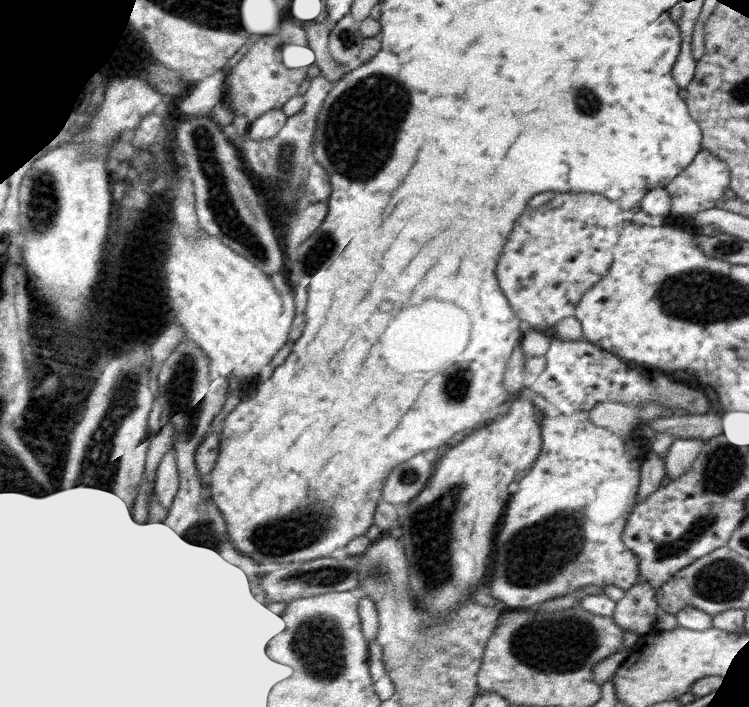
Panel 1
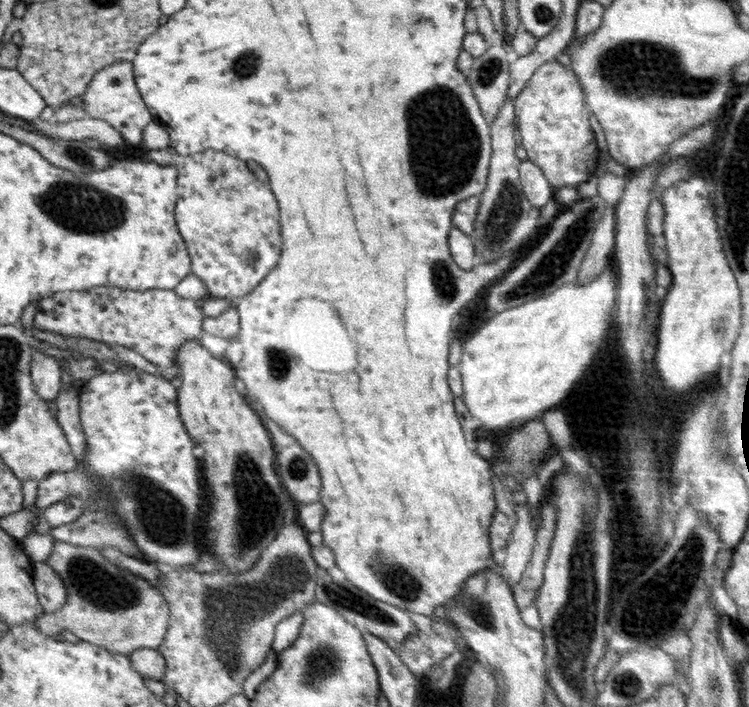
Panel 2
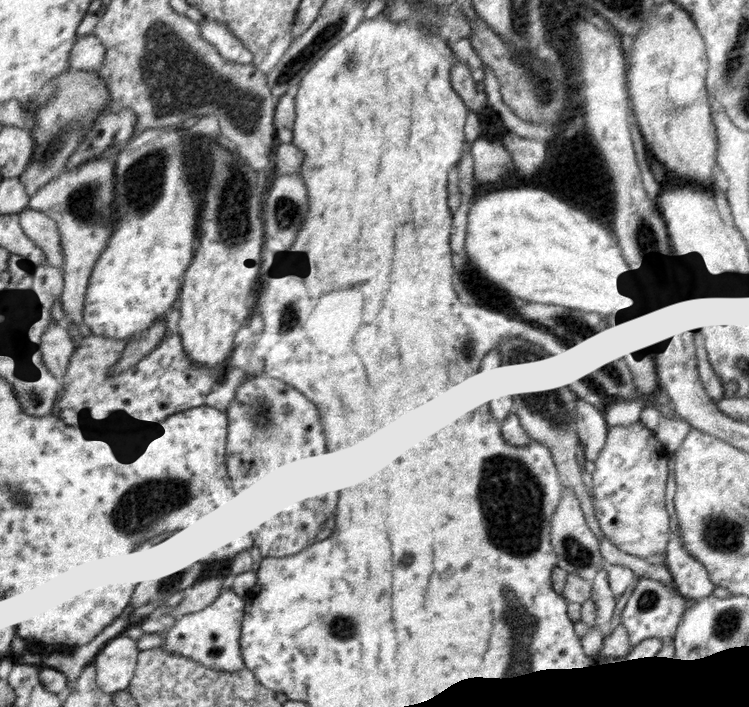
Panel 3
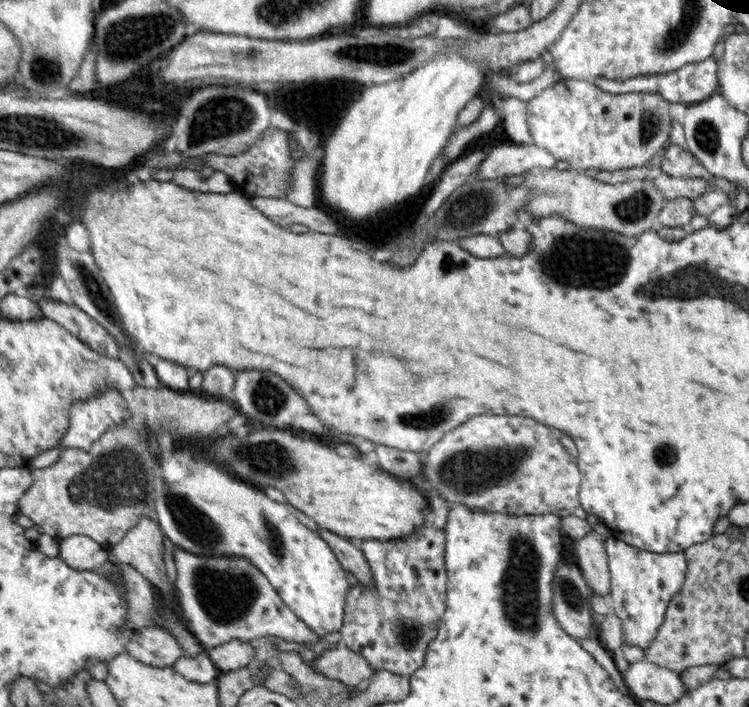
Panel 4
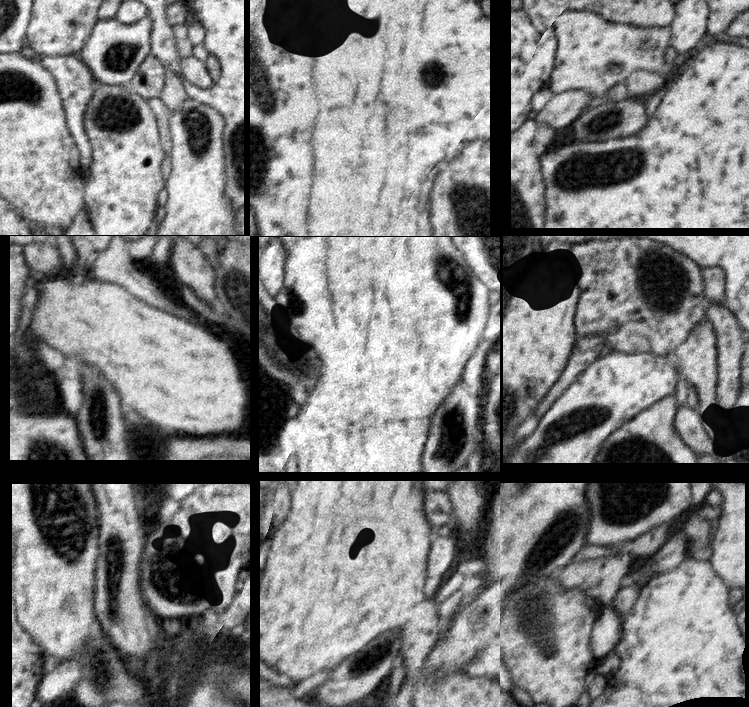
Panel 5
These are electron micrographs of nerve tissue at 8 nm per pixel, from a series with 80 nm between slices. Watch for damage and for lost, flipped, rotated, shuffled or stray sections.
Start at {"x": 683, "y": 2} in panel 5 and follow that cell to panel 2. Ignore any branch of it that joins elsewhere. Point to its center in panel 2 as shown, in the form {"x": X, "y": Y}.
{"x": 9, "y": 92}

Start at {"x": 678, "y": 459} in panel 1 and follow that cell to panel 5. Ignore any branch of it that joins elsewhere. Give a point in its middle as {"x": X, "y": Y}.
{"x": 698, "y": 357}

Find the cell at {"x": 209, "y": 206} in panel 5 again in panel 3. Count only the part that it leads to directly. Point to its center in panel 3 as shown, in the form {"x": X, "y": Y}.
{"x": 576, "y": 549}

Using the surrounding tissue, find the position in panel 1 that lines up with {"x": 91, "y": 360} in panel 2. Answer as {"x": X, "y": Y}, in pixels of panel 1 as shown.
{"x": 637, "y": 435}

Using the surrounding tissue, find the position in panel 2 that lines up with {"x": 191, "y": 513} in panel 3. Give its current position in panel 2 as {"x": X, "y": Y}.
{"x": 130, "y": 187}

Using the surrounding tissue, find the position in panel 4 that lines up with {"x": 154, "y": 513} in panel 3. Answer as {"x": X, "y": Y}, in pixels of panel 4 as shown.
{"x": 533, "y": 603}

